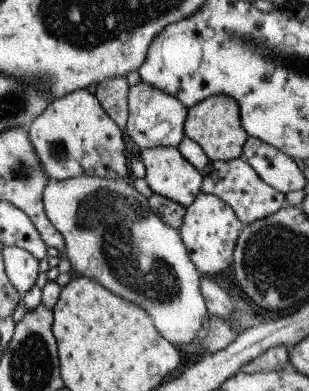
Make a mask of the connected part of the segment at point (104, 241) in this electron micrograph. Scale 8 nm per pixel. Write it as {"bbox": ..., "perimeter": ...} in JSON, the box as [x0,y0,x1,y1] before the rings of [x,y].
{"bbox":[41,175,208,345],"perimeter":[[[78,175],[61,181],[48,181],[41,192],[41,201],[46,218],[64,239],[60,256],[68,259],[76,274],[93,278],[106,290],[145,310],[154,328],[171,345],[197,342],[204,336],[202,318],[208,314],[199,289],[201,274],[188,258],[177,231],[149,210],[147,198],[132,187],[129,178],[101,179]]]}

